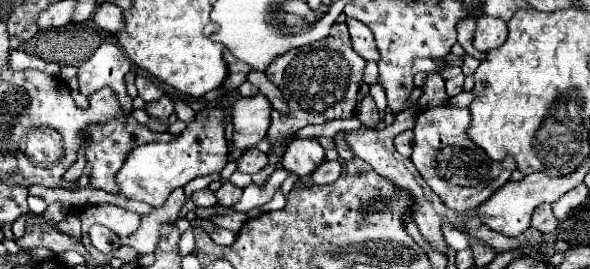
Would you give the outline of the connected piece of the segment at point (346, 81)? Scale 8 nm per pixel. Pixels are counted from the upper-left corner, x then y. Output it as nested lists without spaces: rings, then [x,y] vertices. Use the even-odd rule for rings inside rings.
[[[333,24],[329,38],[289,50],[285,56],[277,58],[265,74],[275,86],[279,86],[279,90],[283,90],[291,112],[287,116],[271,116],[271,126],[267,130],[271,146],[279,146],[287,136],[293,136],[307,124],[323,124],[355,116],[355,100],[363,84],[363,68],[365,60],[353,50],[347,24]]]

